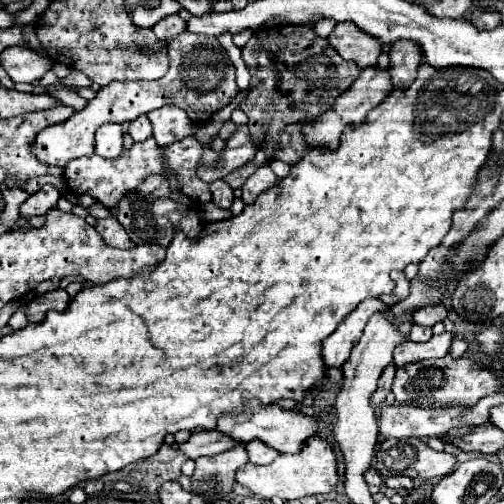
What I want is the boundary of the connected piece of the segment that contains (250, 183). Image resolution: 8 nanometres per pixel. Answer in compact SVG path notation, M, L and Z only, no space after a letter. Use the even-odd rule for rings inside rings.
M265 165L265 167L259 167L247 181L245 181L245 185L243 185L243 201L245 203L253 203L255 199L257 199L257 195L259 193L263 193L263 191L267 191L269 189L269 185L273 185L273 183L277 183L277 177L275 177L275 173Z

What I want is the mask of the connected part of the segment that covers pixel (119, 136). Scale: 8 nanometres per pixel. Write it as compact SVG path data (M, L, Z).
M109 123L109 125L101 125L101 129L97 129L95 133L95 153L107 159L119 157L123 149L123 131L119 123Z

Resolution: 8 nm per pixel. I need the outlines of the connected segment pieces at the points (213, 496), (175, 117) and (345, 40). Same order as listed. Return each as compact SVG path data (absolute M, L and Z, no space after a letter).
M235 445L233 449L217 453L215 457L199 457L191 477L195 493L207 497L209 501L221 501L235 485L235 471L247 461L249 459L243 445Z
M173 105L149 111L147 117L153 123L153 137L161 147L167 147L197 131L197 125L189 121L187 113Z
M351 21L337 23L335 31L329 35L329 43L343 59L355 61L359 67L375 65L383 53L383 45L377 41L377 37L369 37L369 33L357 29L357 25Z

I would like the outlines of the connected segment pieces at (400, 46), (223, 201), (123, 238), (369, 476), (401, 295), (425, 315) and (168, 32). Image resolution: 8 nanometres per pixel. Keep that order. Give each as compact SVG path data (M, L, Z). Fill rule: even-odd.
M395 41L389 51L391 79L395 87L409 87L417 77L417 67L421 65L421 47L413 41Z
M221 179L221 181L213 181L211 185L211 193L213 193L213 203L221 209L229 209L233 203L233 189Z
M107 217L107 219L99 219L97 227L95 227L103 241L111 247L119 247L119 249L129 249L133 247L133 241L129 239L129 233L125 229L121 229L121 223L115 221L115 217Z
M369 469L369 471L365 473L365 481L367 481L367 485L369 485L369 491L371 491L371 493L379 493L379 491L381 491L383 479L381 479L381 475L379 475L375 469Z
M393 273L393 281L395 281L395 295L397 299L405 299L409 295L409 281L405 279L403 273Z
M427 305L425 309L421 309L421 313L415 313L415 323L417 325L425 325L425 327L433 327L437 321L443 321L447 317L449 309L445 305Z
M169 15L165 19L161 19L155 27L153 27L153 33L157 35L157 39L161 41L169 41L173 37L177 37L179 33L185 31L185 21L179 17L179 15Z

